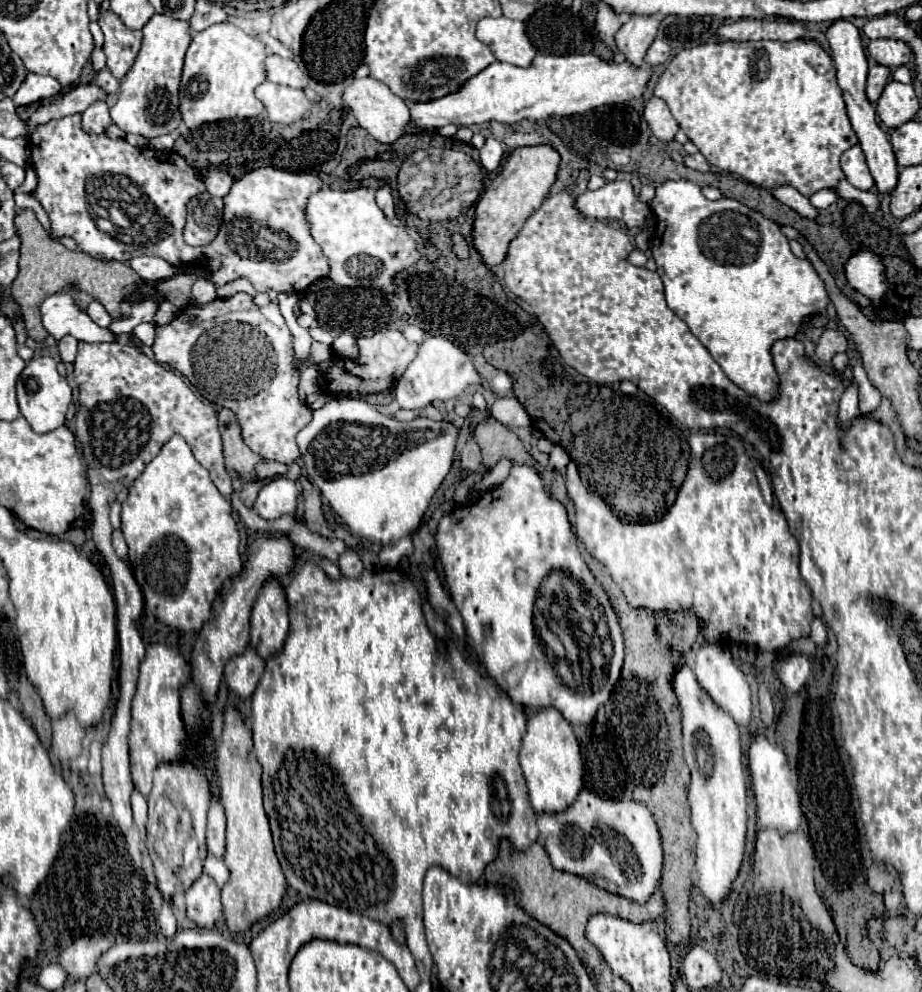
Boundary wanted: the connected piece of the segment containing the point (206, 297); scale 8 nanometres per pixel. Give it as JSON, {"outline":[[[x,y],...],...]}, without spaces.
{"outline":[[[200,277],[194,281],[194,289],[192,289],[192,305],[204,307],[206,303],[210,303],[216,297],[216,287],[212,281],[208,281],[206,277]]]}

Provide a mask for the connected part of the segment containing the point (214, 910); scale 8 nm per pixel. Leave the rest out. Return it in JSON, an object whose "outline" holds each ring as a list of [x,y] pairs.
{"outline":[[[202,873],[186,891],[186,905],[188,905],[188,917],[200,929],[212,929],[216,921],[222,917],[220,889],[214,883],[214,879]]]}

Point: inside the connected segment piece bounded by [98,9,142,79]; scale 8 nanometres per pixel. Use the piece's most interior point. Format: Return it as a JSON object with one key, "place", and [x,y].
{"place":[121,45]}

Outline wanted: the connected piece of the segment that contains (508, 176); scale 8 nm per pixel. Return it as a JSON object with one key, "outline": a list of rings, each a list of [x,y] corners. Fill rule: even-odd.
{"outline":[[[550,143],[518,147],[510,153],[500,173],[490,181],[486,191],[480,195],[474,219],[474,245],[488,267],[500,265],[504,261],[510,241],[518,235],[526,219],[534,215],[542,201],[546,199],[550,187],[558,177],[558,167],[560,153]]]}

